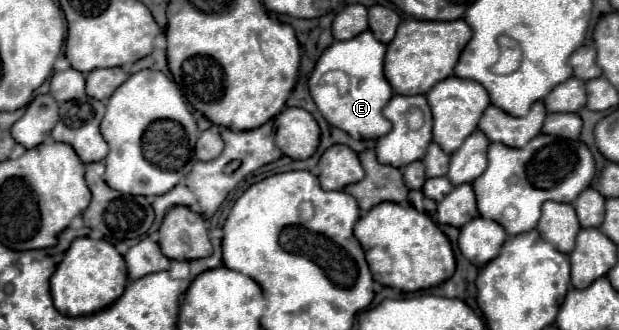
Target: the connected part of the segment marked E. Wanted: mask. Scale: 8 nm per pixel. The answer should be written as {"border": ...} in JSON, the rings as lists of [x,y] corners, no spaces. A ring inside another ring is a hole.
{"border":[[[370,30],[358,34],[350,40],[336,40],[322,52],[322,56],[318,58],[314,72],[308,80],[310,94],[312,94],[320,114],[326,118],[326,122],[344,130],[354,140],[378,140],[392,130],[392,124],[382,116],[382,108],[394,96],[388,80],[384,78],[384,66],[382,66],[384,54],[386,54],[386,44],[376,40]],[[330,70],[342,70],[350,76],[350,90],[346,94],[340,94],[332,86],[320,84],[320,78]]]}

